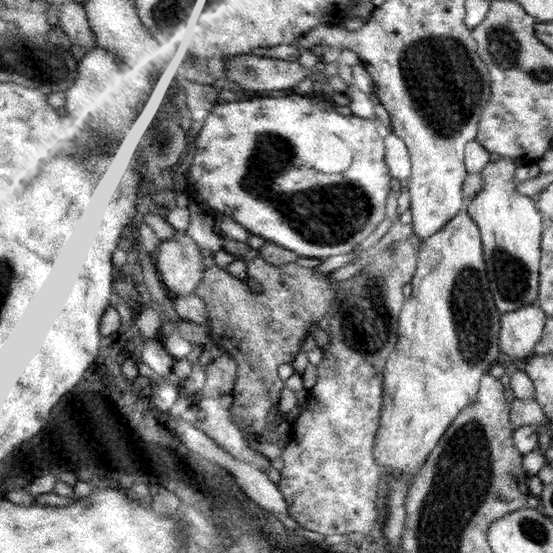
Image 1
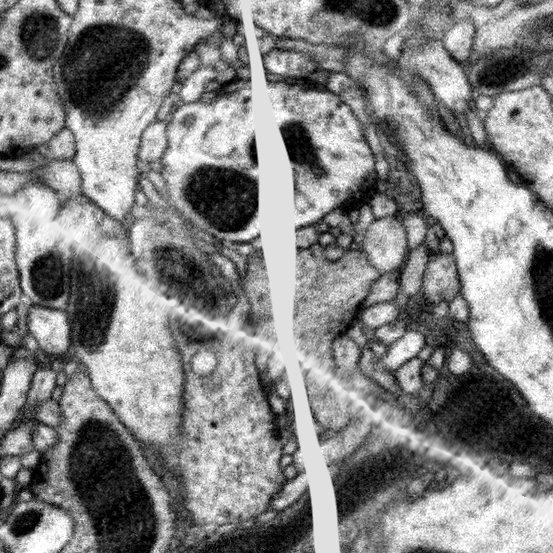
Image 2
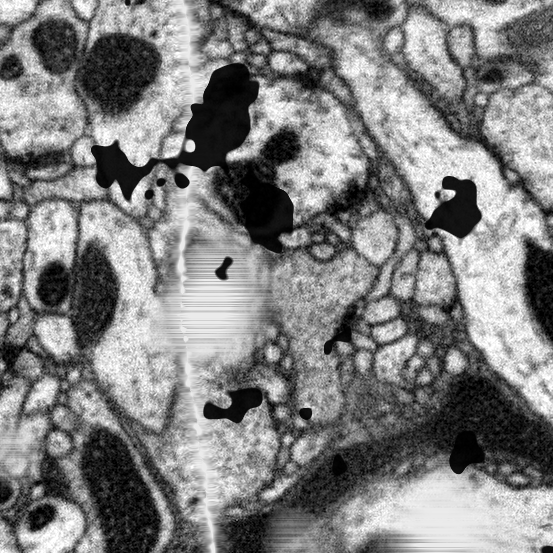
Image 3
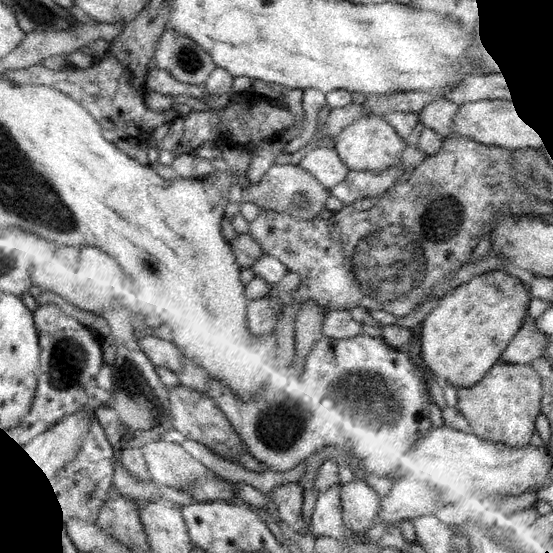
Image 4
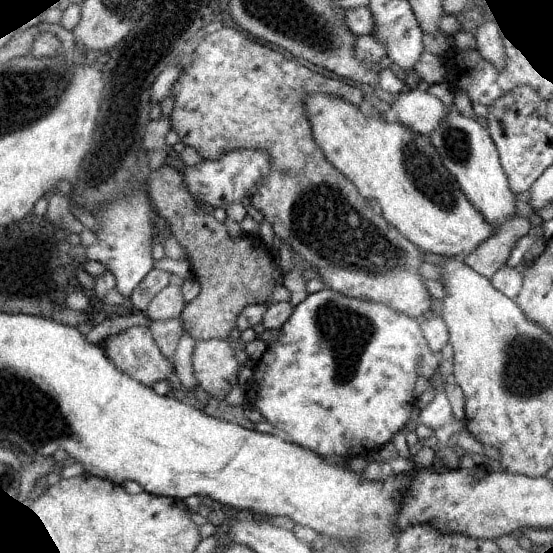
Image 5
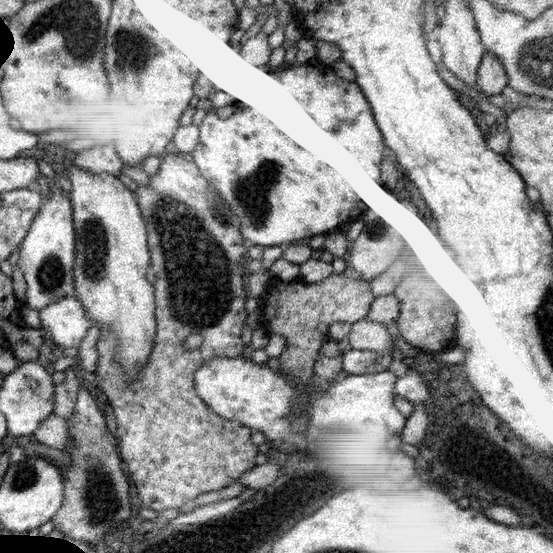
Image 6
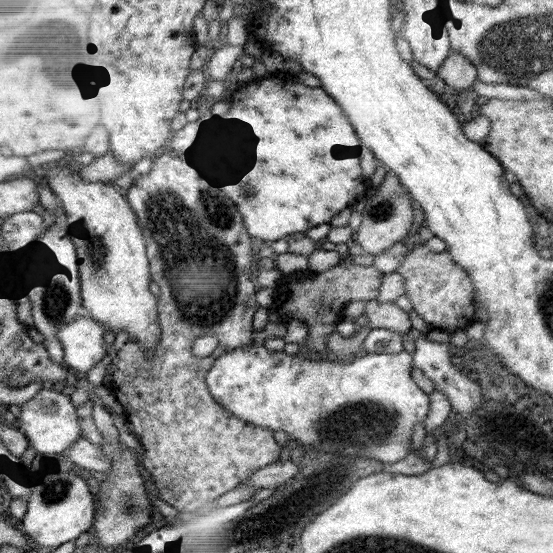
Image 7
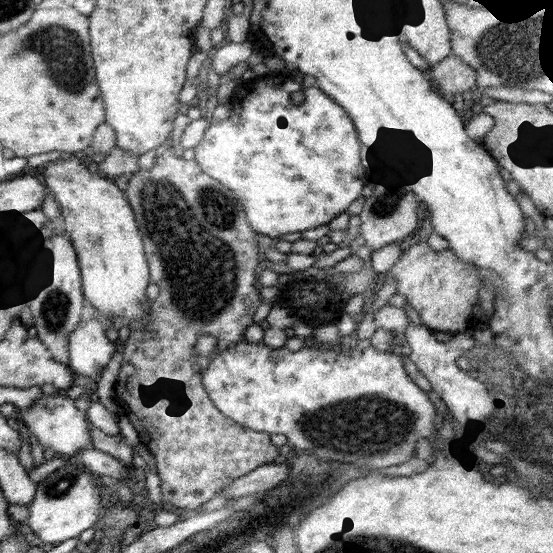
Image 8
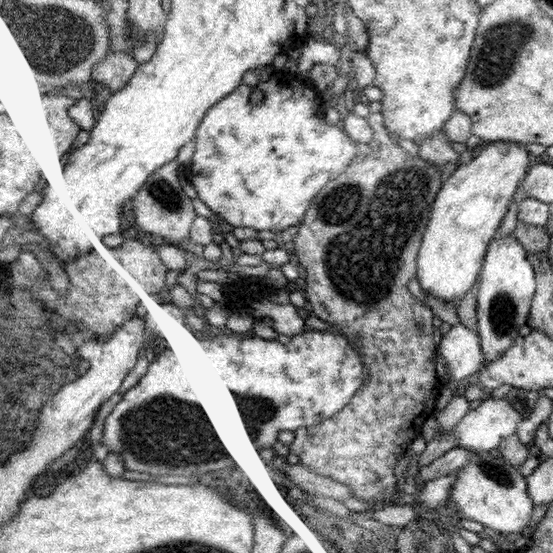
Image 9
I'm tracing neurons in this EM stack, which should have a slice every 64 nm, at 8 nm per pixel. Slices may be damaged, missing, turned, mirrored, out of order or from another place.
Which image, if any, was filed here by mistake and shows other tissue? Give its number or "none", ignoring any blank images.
4

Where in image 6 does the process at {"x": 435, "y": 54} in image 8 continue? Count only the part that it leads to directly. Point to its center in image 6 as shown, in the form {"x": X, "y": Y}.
{"x": 460, "y": 42}

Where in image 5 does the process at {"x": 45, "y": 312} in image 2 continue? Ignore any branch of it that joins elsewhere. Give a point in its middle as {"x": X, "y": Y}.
{"x": 423, "y": 112}

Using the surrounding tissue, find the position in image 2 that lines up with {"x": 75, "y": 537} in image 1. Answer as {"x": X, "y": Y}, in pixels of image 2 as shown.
{"x": 507, "y": 529}

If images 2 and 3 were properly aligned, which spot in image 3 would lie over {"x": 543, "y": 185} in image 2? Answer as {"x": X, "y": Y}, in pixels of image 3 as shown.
{"x": 538, "y": 185}

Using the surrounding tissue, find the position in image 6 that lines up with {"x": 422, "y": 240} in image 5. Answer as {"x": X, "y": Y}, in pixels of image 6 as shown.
{"x": 137, "y": 216}

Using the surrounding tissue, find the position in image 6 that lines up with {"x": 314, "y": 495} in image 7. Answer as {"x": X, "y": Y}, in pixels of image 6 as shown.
{"x": 285, "y": 504}

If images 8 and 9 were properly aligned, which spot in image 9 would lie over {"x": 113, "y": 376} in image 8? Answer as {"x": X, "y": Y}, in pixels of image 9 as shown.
{"x": 445, "y": 372}

